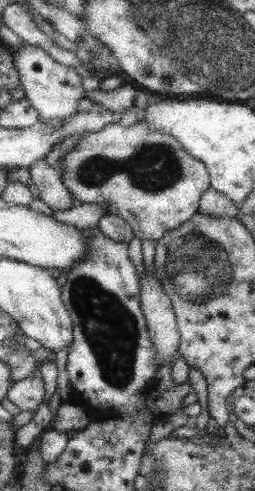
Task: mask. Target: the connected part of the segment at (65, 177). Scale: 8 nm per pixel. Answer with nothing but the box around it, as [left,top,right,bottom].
[60,121,212,240]

